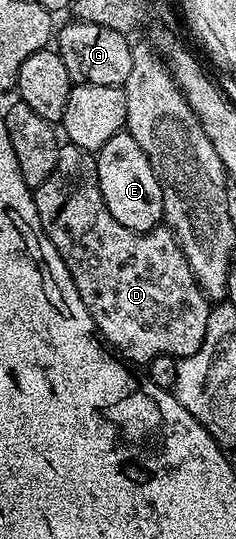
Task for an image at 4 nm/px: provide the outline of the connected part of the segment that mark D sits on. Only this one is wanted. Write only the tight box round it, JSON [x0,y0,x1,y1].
[34,142,214,365]

